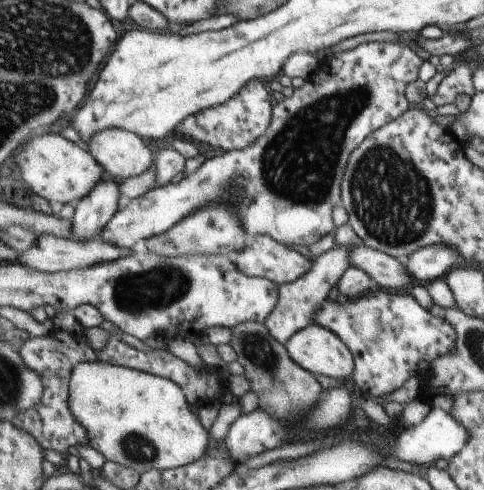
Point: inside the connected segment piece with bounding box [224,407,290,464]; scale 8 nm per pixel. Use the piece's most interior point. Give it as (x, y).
(251, 434)

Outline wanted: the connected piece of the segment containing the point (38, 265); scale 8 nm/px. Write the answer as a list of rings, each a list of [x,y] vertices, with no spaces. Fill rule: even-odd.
[[[43,234],[39,235],[36,244],[32,248],[28,248],[24,252],[18,252],[18,262],[22,266],[45,273],[70,272],[70,270],[92,268],[94,264],[100,264],[100,262],[112,262],[112,260],[122,258],[125,254],[125,250],[114,247],[98,238],[94,238],[94,240],[78,240],[78,238],[74,237],[64,240],[57,236]]]

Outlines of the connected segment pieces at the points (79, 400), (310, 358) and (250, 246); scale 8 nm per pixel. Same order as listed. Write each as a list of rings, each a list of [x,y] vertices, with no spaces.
[[[100,360],[78,362],[68,382],[70,414],[88,432],[88,444],[102,453],[108,462],[131,468],[137,473],[149,470],[172,470],[196,462],[208,450],[210,431],[204,430],[182,389],[171,380],[147,372],[130,369]]]
[[[317,324],[306,325],[299,330],[285,344],[286,350],[292,360],[304,370],[308,370],[314,375],[324,375],[338,380],[350,381],[354,372],[354,356],[350,348],[340,340],[331,330],[318,326]]]
[[[260,235],[249,239],[246,248],[230,259],[242,274],[268,278],[279,286],[304,276],[312,268],[314,258],[308,258],[270,236]]]

